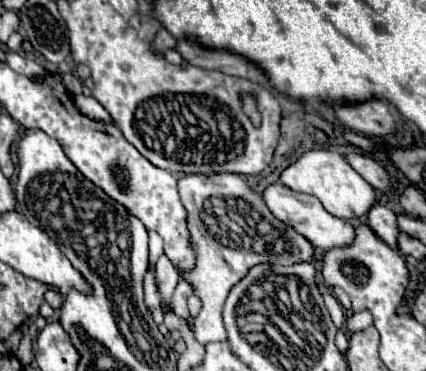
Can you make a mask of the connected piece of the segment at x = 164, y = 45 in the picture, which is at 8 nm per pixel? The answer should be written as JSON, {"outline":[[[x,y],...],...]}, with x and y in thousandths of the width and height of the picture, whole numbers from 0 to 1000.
{"outline":[[[378,73],[378,78],[369,84],[369,100],[364,100],[364,116],[359,116],[359,132],[364,132],[369,143],[378,143],[378,148],[383,148],[383,137],[387,137],[387,132],[411,127],[420,111],[425,111],[425,105],[415,105],[415,100],[397,94],[397,84],[392,84],[387,73]]]}

